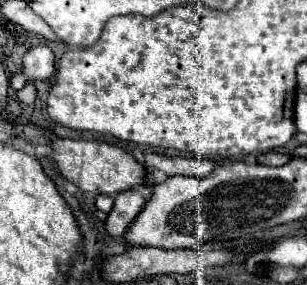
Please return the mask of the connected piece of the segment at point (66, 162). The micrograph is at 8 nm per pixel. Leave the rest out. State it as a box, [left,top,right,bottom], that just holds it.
[53,139,147,195]

